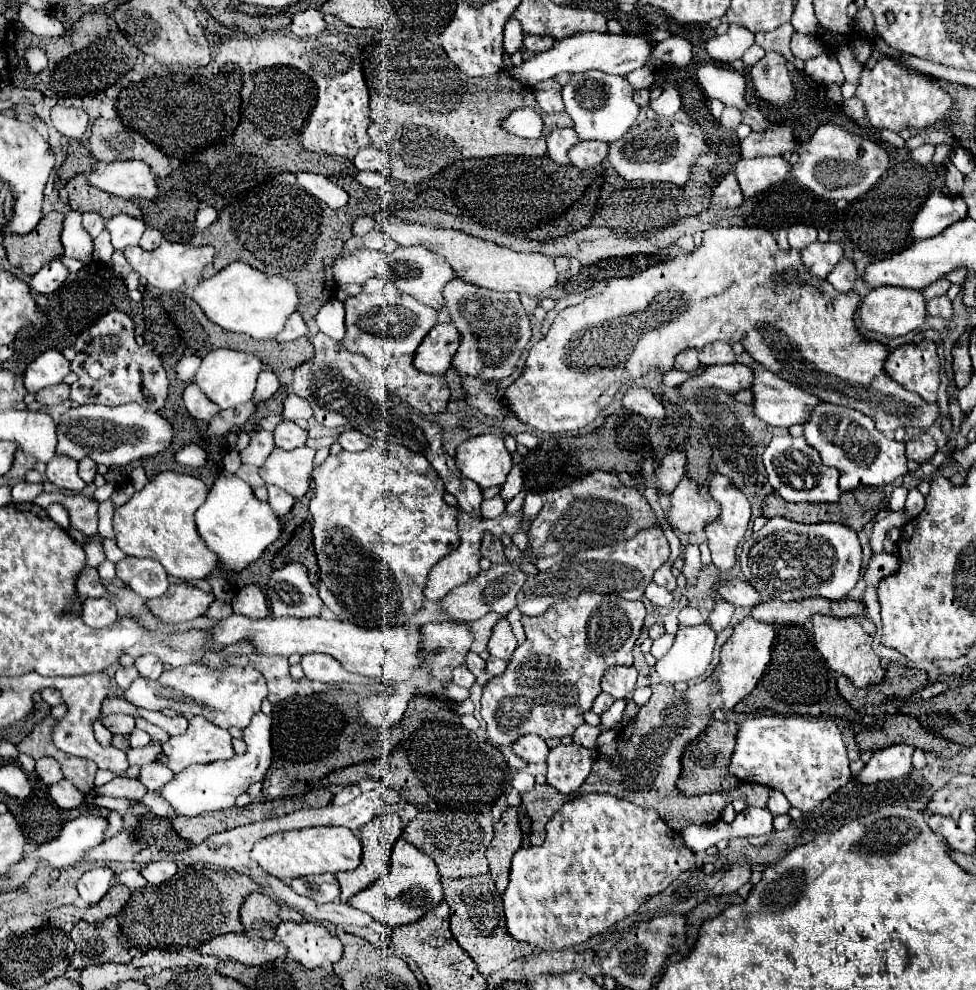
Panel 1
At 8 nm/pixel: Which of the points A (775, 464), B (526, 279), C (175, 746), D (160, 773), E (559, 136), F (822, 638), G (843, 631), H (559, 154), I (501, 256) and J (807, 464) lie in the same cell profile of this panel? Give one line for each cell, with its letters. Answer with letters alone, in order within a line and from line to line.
A J
B I
C
D
E H
F G

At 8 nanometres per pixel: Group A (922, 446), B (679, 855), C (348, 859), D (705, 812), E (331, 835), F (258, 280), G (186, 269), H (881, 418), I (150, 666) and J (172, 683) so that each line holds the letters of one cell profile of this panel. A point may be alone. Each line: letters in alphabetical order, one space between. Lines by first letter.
A
B
C E
D
F
G
H
I
J

